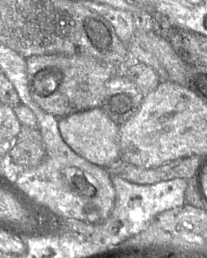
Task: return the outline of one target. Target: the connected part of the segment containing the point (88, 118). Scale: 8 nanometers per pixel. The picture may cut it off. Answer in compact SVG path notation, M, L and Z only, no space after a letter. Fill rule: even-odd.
M101 107L76 112L58 119L59 131L64 142L82 158L104 168L120 160L119 125Z

